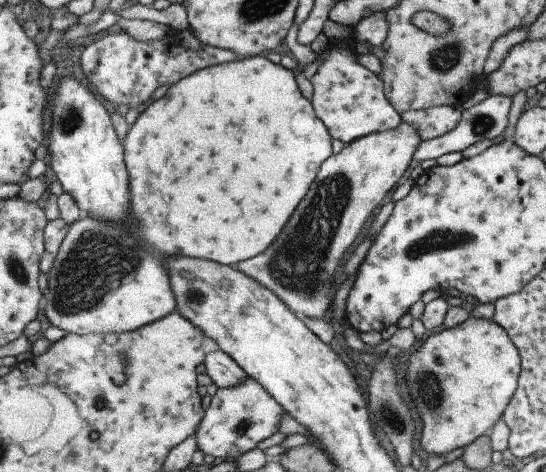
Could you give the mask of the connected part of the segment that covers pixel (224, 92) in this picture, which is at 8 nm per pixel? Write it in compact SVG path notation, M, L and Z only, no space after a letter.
M265 54L242 59L236 58L228 63L197 69L191 75L169 85L162 98L153 102L140 115L123 144L126 164L130 172L130 186L134 196L131 206L134 220L131 223L110 223L85 215L78 223L70 226L53 270L47 275L48 288L45 294L44 319L49 325L63 329L66 333L90 335L93 333L126 333L165 318L165 315L175 310L174 294L168 283L167 260L172 255L183 255L234 266L263 252L281 232L295 207L305 196L320 164L332 155L330 142L331 137L325 125L315 116L311 103L299 93L295 83L295 73L279 63L273 63L265 57Z

